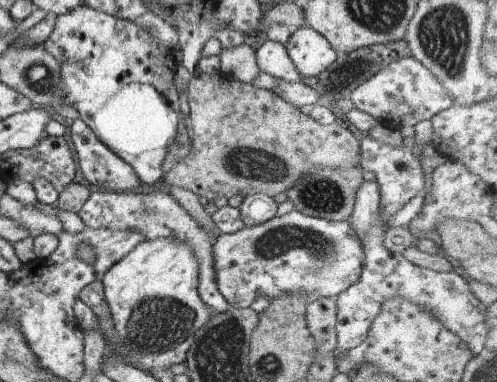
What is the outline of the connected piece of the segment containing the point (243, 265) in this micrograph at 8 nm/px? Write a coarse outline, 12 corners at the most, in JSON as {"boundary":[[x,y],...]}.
{"boundary":[[295,208],[219,235],[230,308],[299,293],[337,298],[360,281],[351,218]]}

